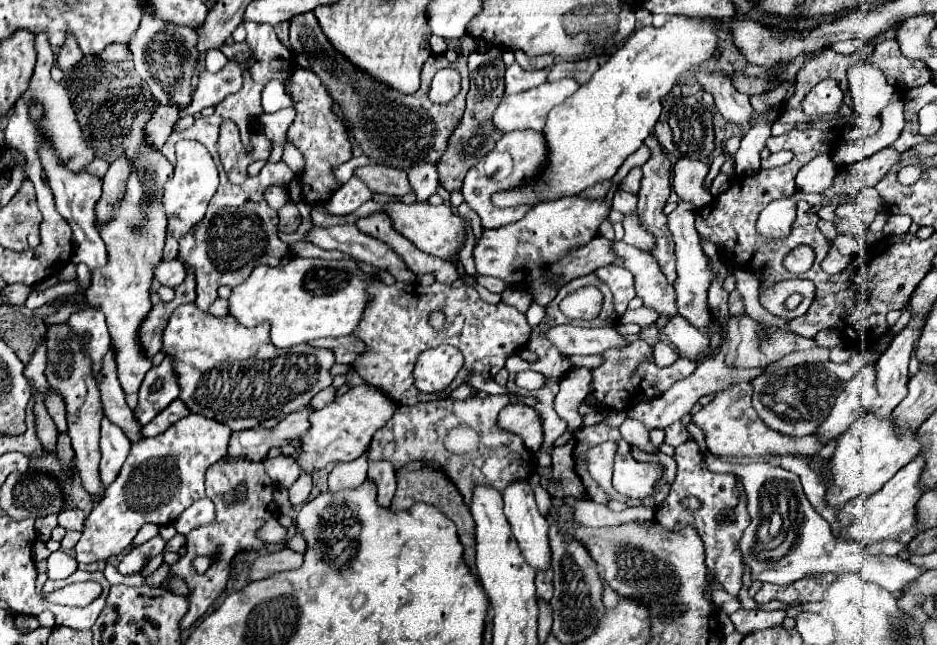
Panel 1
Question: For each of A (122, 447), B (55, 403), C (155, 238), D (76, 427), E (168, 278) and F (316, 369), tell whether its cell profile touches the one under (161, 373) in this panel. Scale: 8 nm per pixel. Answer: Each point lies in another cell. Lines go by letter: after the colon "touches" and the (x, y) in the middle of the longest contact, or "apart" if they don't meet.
A: apart
B: apart
C: touches (144, 377)
D: apart
E: apart
F: touches (175, 373)

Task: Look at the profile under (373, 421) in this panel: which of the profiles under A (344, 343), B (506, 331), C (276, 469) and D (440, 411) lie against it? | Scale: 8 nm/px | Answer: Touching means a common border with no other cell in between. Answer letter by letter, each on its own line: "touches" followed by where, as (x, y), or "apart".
A: apart
B: touches (383, 391)
C: touches (296, 463)
D: touches (379, 429)

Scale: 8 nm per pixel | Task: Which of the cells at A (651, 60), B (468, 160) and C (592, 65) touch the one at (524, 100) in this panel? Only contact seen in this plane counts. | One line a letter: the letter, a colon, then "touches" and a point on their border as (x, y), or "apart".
A: touches (558, 105)
B: touches (492, 115)
C: touches (565, 77)

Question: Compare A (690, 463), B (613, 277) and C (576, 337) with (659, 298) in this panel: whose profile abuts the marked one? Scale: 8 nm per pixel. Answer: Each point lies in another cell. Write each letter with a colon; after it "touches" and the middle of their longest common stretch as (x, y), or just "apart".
A: apart
B: touches (633, 278)
C: apart

